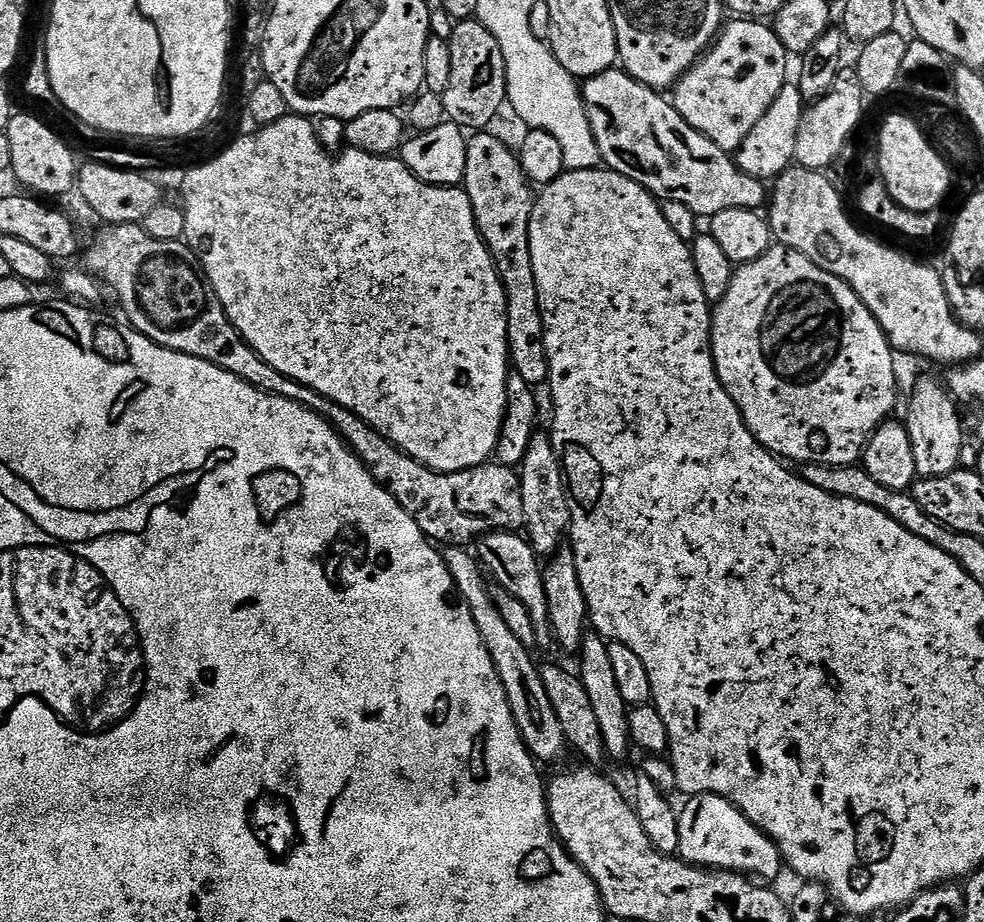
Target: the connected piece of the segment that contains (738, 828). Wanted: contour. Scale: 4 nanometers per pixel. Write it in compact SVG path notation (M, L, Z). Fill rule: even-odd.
M709 792L687 801L680 818L679 859L685 864L705 870L731 870L749 878L772 882L782 869L778 846L746 814L742 814L726 798Z

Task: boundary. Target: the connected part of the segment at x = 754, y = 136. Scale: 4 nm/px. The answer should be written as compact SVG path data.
M785 82L778 98L774 98L770 110L766 110L766 114L758 118L758 126L754 126L750 134L746 134L742 146L736 149L736 165L746 174L750 174L750 178L765 182L775 181L777 176L793 167L798 146L798 126L802 126L805 107L806 101L800 93L799 83Z

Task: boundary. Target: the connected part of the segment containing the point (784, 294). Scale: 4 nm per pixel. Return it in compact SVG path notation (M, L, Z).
M773 246L766 250L766 254L762 254L762 258L754 258L754 262L746 262L733 271L728 292L715 305L712 313L712 357L718 378L726 394L734 398L734 406L738 406L745 426L752 431L761 446L785 461L800 460L801 465L829 464L831 468L855 465L863 457L868 440L875 434L876 428L887 421L896 408L897 357L882 326L878 326L874 314L870 314L868 307L861 302L858 294L854 294L849 284L822 270L817 264L810 262L806 254L798 254L798 250L793 248Z

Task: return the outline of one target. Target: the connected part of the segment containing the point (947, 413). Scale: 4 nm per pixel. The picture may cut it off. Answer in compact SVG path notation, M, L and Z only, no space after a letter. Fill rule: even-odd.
M932 380L917 382L916 389L908 400L908 418L906 418L917 477L938 478L960 468L960 455L962 446L966 443L966 436L959 410L961 411L957 401L943 383L935 384Z

